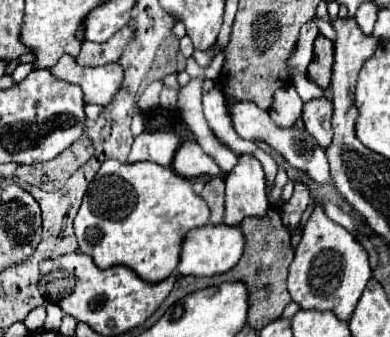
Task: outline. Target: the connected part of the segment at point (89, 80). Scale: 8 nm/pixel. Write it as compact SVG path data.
M62 56L50 68L50 72L52 76L64 82L80 86L86 104L102 104L102 106L112 102L124 80L124 70L118 62L110 66L90 68L90 66L80 66L72 56Z

